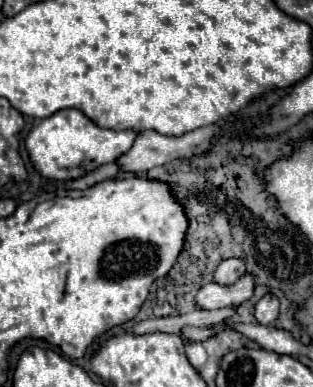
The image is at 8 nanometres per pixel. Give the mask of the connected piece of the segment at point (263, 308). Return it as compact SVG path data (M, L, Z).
M266 294L262 300L258 300L256 312L254 312L258 324L272 326L278 320L278 306L280 306L278 304L278 298L272 296L272 294Z

